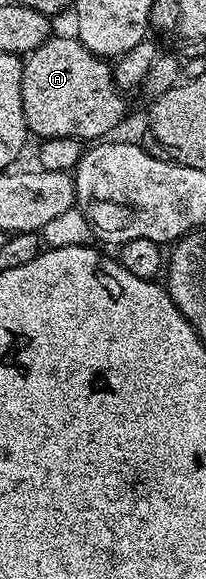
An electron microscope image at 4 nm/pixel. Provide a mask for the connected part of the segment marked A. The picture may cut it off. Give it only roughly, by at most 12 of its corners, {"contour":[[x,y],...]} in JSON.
{"contour":[[77,37],[23,59],[32,136],[99,141],[122,121],[112,64]]}

